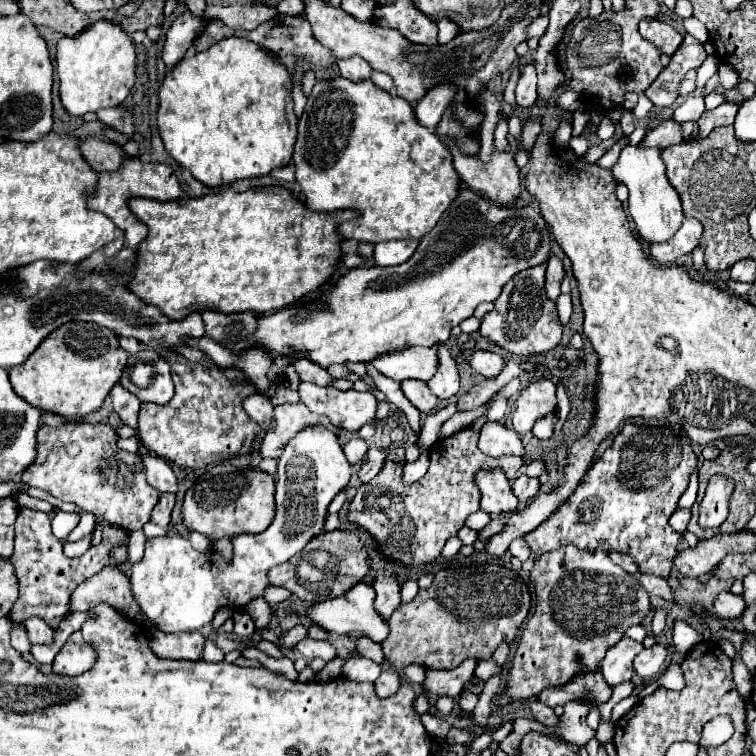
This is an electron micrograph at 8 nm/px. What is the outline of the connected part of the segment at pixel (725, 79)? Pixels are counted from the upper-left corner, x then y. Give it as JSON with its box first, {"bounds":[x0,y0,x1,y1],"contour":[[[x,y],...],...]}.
{"bounds":[719,64,739,88],"contour":[[[721,64],[719,66],[719,78],[723,88],[735,88],[739,82],[739,76],[735,72],[735,68],[731,68],[731,64]]]}

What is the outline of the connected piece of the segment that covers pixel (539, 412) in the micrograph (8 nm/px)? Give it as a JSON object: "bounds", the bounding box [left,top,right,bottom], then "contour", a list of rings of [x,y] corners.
{"bounds":[511,380,557,434],"contour":[[[551,380],[533,382],[521,392],[521,396],[517,400],[517,408],[511,418],[513,430],[519,434],[525,434],[533,428],[537,418],[551,414],[555,410],[557,410],[555,384]]]}

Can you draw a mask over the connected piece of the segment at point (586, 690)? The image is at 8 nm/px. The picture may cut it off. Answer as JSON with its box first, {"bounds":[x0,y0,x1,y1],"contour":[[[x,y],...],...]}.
{"bounds":[537,668,613,708],"contour":[[[583,668],[579,674],[575,674],[567,684],[563,686],[549,686],[545,688],[537,698],[555,708],[557,704],[567,704],[571,700],[581,700],[593,708],[599,708],[605,704],[613,694],[613,686],[609,686],[599,672],[599,668]]]}

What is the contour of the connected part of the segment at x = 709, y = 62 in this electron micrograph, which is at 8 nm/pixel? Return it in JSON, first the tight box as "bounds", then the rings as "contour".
{"bounds":[697,56,719,90],"contour":[[[707,56],[705,58],[705,64],[699,66],[697,70],[697,90],[705,86],[705,82],[717,72],[717,66],[719,66],[719,58],[717,56]]]}

